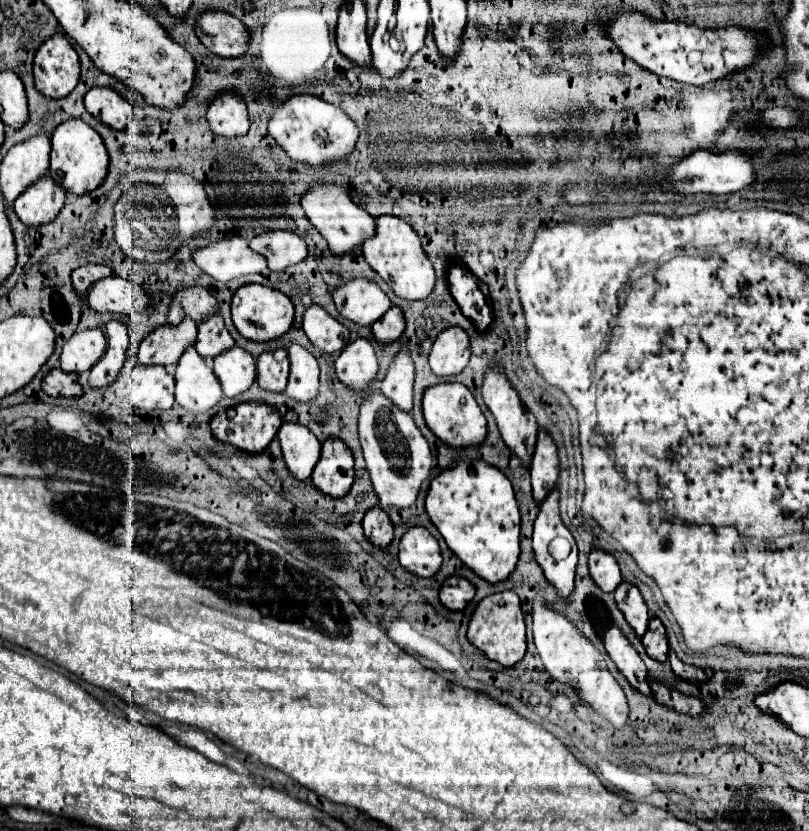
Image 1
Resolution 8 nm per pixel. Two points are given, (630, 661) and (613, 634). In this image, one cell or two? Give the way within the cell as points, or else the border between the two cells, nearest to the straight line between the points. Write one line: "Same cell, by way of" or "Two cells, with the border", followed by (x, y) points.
Same cell, by way of (622, 648)

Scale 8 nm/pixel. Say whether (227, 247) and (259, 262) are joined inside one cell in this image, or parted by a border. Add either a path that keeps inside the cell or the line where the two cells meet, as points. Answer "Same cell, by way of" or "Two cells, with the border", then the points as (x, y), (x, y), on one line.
Same cell, by way of (237, 267)

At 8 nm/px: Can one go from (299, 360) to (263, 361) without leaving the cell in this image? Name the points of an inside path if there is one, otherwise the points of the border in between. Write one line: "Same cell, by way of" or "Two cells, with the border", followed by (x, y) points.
Two cells, with the border (284, 393), (290, 373), (290, 359), (288, 358), (287, 350)

